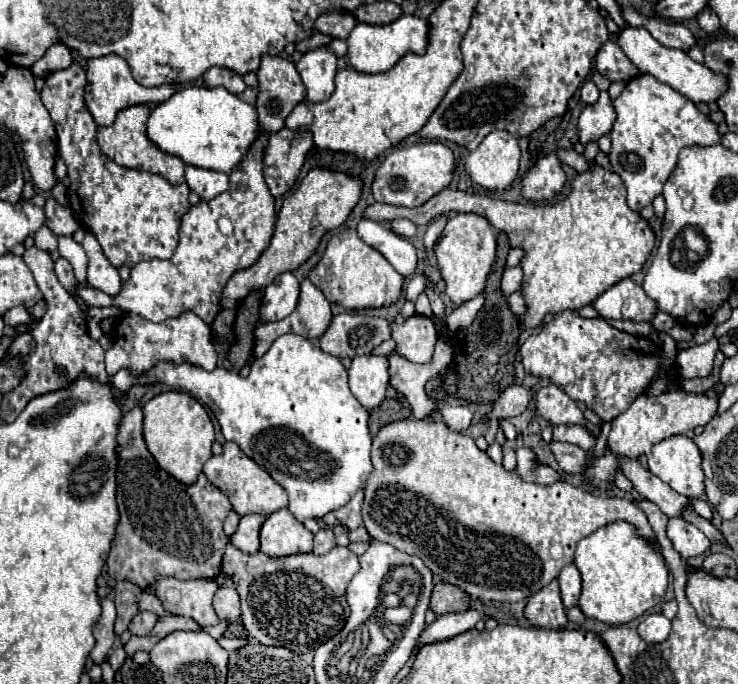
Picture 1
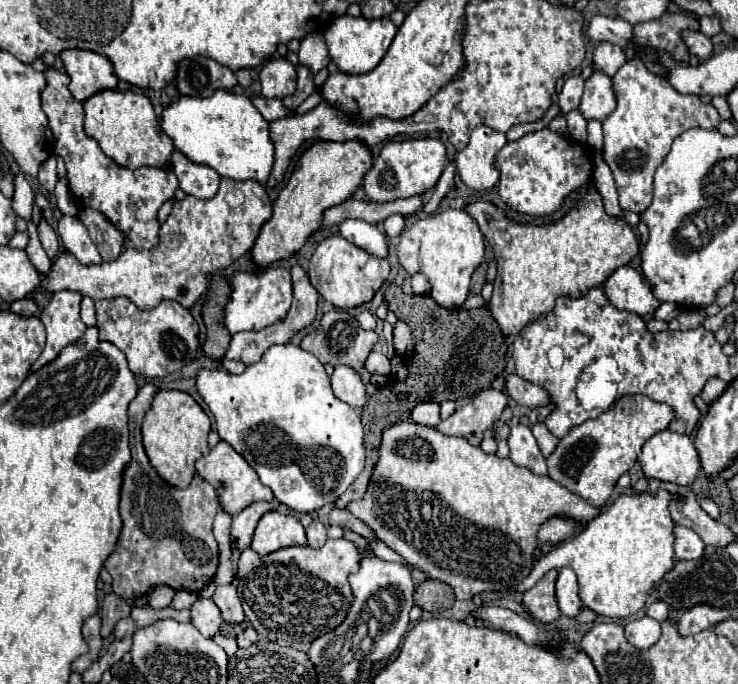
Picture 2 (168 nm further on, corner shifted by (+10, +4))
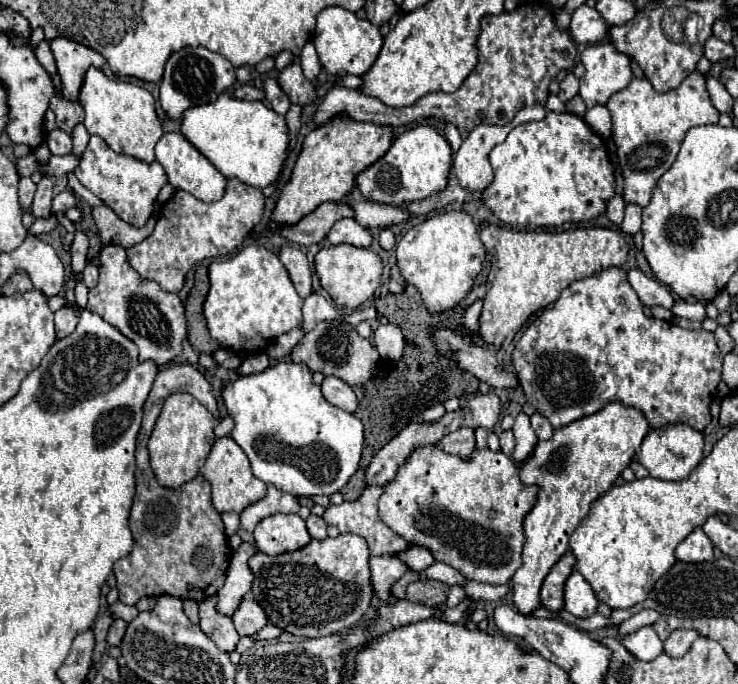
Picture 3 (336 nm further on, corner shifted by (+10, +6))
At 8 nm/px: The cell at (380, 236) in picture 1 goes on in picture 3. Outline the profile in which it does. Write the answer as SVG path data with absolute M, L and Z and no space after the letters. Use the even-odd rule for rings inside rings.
M340 219L334 223L334 227L328 233L328 239L332 245L348 243L354 247L370 247L372 235L366 227L362 227L356 219Z

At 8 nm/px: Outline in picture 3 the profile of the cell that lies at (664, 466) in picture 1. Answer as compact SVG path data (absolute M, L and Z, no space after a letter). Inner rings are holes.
M674 423L674 425L660 427L660 429L652 429L644 437L642 451L638 455L638 463L644 465L650 471L650 475L656 479L682 481L702 461L702 449L704 449L704 439L702 439L700 431L696 431L688 425L682 425L682 423Z

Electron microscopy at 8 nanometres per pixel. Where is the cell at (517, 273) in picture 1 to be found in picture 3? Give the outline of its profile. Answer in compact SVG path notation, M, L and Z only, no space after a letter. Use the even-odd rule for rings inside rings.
M476 299L468 309L466 309L466 315L464 315L464 329L466 331L472 331L472 329L478 329L478 323L480 323L480 313L482 313L482 299Z

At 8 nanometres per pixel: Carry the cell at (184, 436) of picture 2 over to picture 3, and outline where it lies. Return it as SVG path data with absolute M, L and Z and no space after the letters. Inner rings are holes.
M172 393L164 401L162 413L156 419L152 435L148 439L150 451L150 467L156 475L156 481L162 487L180 487L192 481L202 469L212 445L214 445L214 415L196 401L190 393Z

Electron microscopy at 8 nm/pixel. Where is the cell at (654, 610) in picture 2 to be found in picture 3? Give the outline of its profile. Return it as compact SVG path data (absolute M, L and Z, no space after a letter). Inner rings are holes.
M642 609L640 613L632 615L628 621L624 621L624 623L620 625L620 635L634 633L634 631L638 631L638 629L644 627L644 625L654 625L658 617L660 617L658 611L654 611L654 609Z

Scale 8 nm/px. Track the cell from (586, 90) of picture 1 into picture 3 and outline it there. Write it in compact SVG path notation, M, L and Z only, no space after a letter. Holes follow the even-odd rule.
M568 73L566 75L566 79L560 83L560 93L558 93L558 99L562 101L562 103L568 103L570 99L574 99L578 95L578 79L572 75L572 73Z

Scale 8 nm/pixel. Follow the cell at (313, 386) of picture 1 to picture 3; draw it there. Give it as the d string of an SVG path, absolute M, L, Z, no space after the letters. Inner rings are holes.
M288 359L276 361L260 373L242 375L222 385L222 399L228 415L234 419L230 437L242 447L252 463L252 473L266 485L274 485L294 497L314 497L338 493L348 479L358 471L364 427L362 421L332 403L322 395L320 385L312 383L312 371L306 363L294 363Z

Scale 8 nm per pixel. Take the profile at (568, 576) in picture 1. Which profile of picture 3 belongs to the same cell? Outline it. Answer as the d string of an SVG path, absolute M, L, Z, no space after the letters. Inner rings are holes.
M574 569L564 585L564 609L576 617L590 617L596 613L598 599L584 577Z

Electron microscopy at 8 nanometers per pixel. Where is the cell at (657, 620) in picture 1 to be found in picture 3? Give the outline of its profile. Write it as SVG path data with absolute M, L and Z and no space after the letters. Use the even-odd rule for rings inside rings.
M646 625L646 627L638 629L636 633L622 637L622 643L640 661L652 661L654 657L658 657L662 653L662 641L652 625Z

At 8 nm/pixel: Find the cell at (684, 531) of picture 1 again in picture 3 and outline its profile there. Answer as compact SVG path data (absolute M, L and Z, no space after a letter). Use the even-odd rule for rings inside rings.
M696 527L678 547L676 547L676 559L686 563L700 563L710 561L714 557L712 541L704 535L700 527Z

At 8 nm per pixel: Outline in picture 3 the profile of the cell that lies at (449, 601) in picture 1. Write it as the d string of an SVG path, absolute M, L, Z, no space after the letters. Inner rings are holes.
M418 579L408 585L406 599L414 603L422 603L426 607L438 607L444 605L448 599L450 587L442 581L430 581L430 579Z

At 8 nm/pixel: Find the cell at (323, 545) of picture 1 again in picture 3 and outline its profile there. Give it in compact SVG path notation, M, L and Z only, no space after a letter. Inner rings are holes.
M310 515L308 519L306 519L306 527L308 527L308 533L310 533L310 537L312 539L326 539L328 535L326 535L326 521L322 519L322 517L316 517L316 515Z

